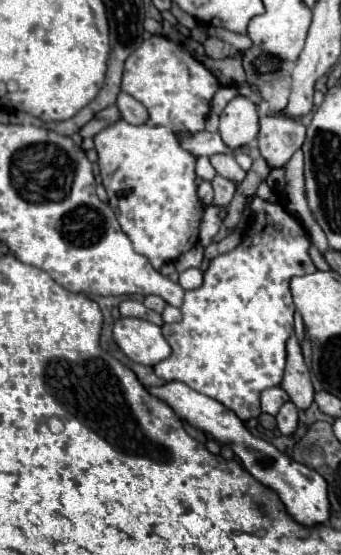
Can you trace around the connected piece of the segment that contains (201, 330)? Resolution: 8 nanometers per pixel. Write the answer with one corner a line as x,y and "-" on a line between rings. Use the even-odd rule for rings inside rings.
261,197
251,199
251,211
255,221
241,245
215,257
205,271
205,283
185,293
181,323
161,327
173,351
153,367
157,377
183,381
235,411
241,421
259,417
261,391
283,381
285,345
295,333
295,305
289,291
291,277
317,271
309,257
311,237
295,215
281,203

